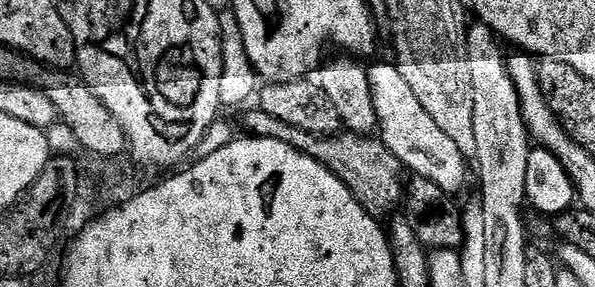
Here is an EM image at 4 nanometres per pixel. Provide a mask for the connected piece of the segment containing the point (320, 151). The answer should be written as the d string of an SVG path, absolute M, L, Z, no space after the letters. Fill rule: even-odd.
M260 111L247 114L245 125L250 134L279 139L279 143L287 143L300 153L306 153L311 159L323 163L340 181L347 183L349 190L372 217L388 218L396 214L406 200L407 170L400 159L385 146L385 142L376 136L348 131L342 131L336 136L317 136L297 126L289 126Z

